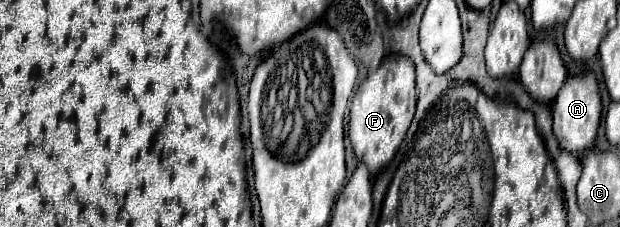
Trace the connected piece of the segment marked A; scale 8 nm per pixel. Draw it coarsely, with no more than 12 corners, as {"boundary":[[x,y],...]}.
{"boundary":[[592,73],[568,77],[552,105],[562,149],[592,149],[602,99]]}

